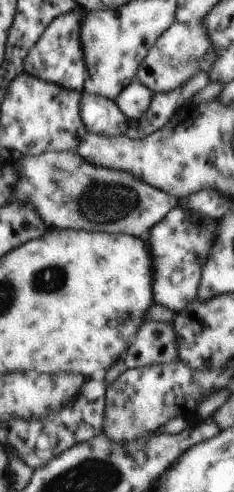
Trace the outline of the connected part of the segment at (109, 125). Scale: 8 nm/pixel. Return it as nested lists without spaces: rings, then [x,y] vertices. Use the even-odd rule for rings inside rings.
[[[88,93],[80,100],[80,118],[88,133],[108,136],[124,134],[130,121],[114,100]]]

